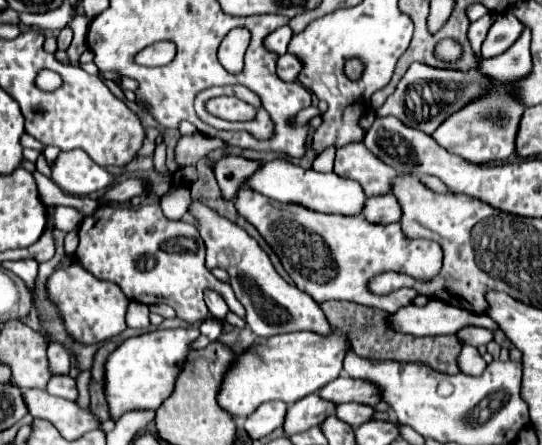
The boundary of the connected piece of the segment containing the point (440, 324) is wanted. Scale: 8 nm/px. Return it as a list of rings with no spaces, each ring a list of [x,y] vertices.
[[[431,300],[427,306],[410,304],[395,314],[395,326],[405,334],[415,336],[437,336],[457,334],[463,326],[481,326],[495,330],[497,324],[485,314],[473,314],[451,306],[441,300]]]

